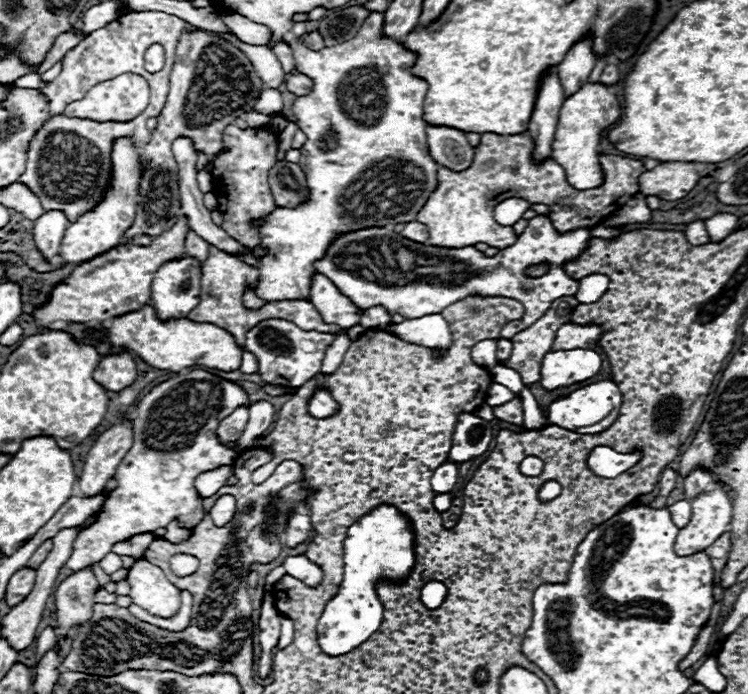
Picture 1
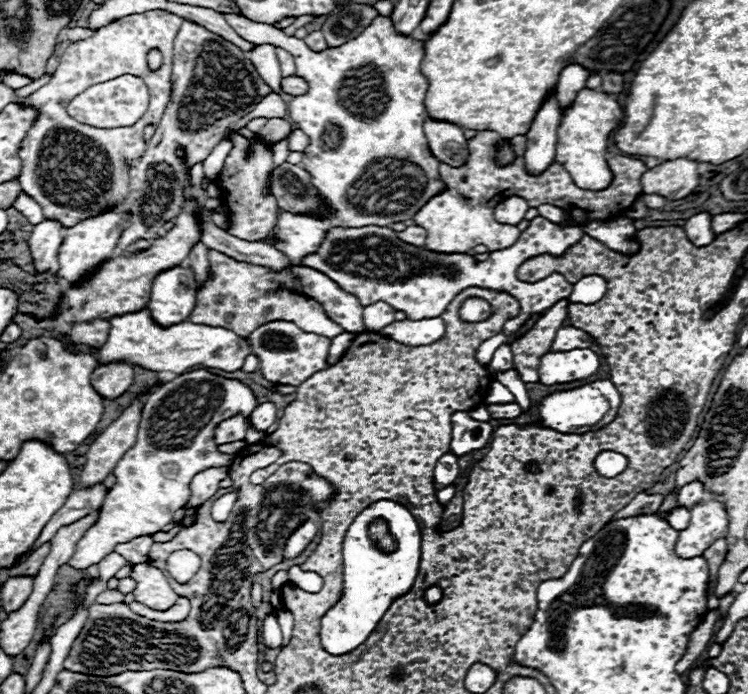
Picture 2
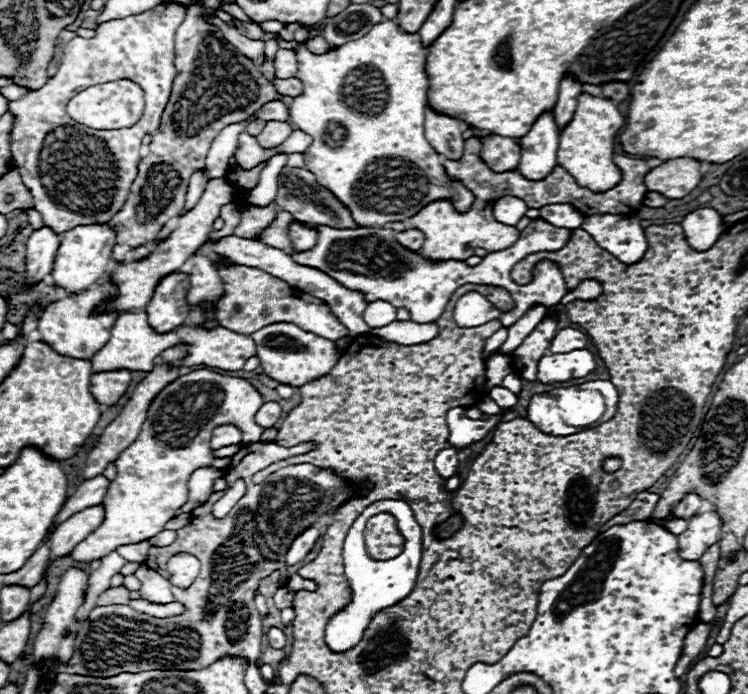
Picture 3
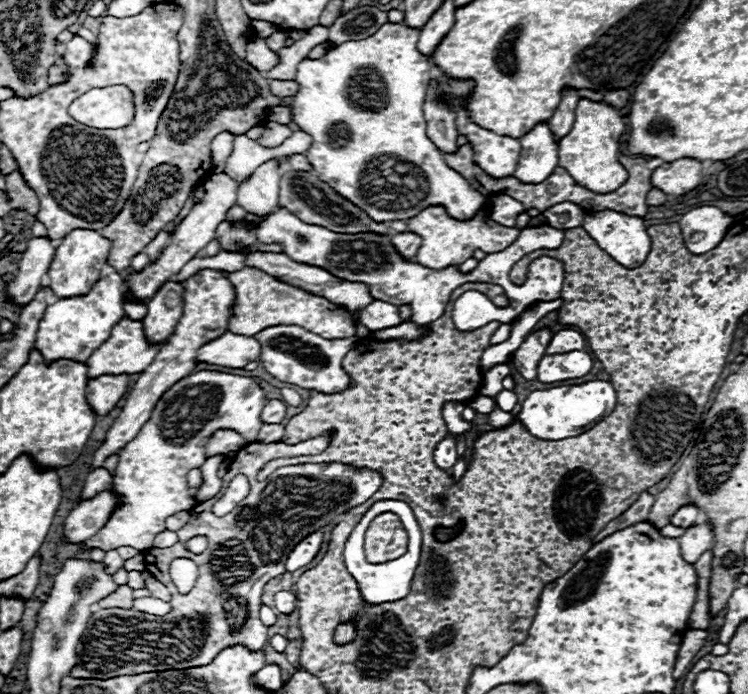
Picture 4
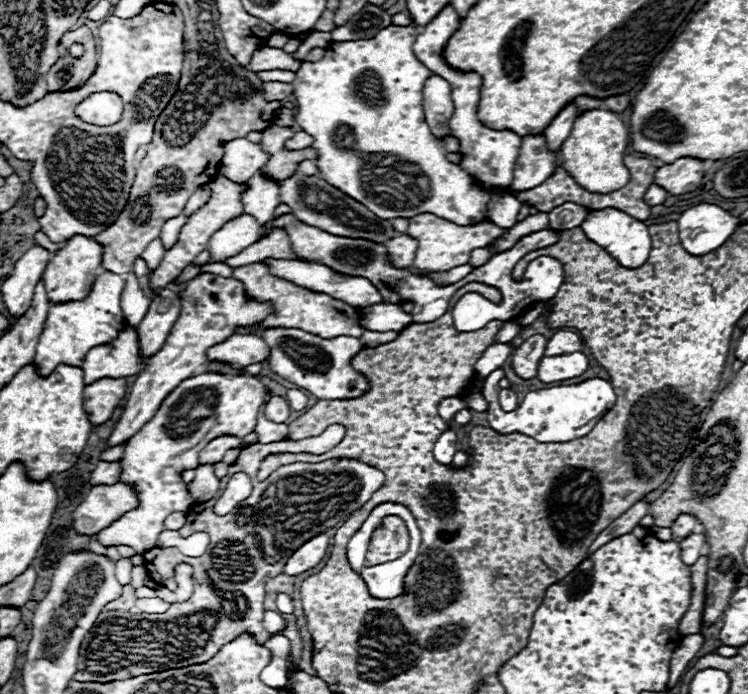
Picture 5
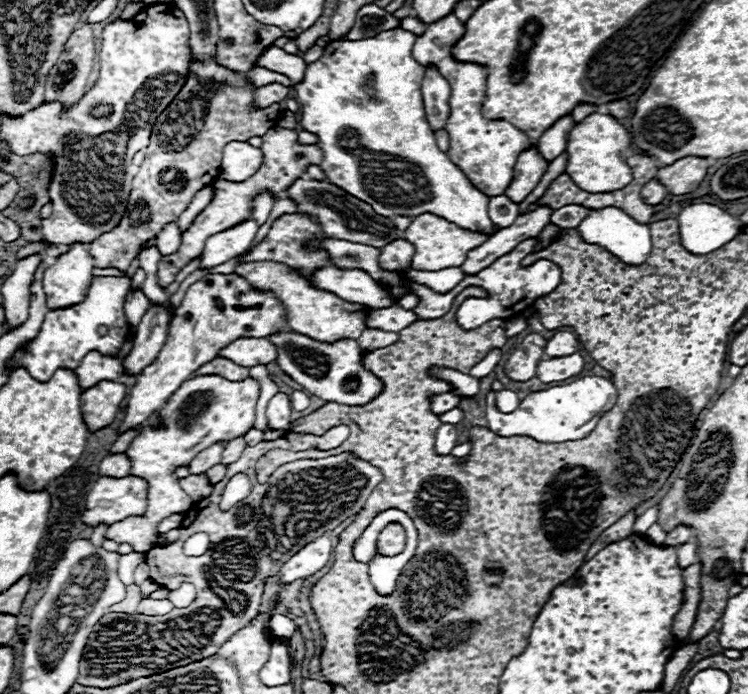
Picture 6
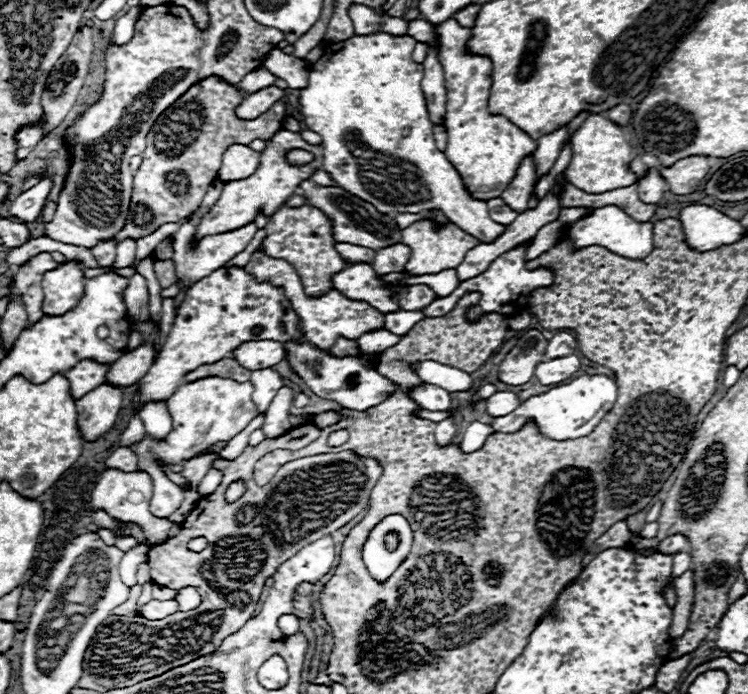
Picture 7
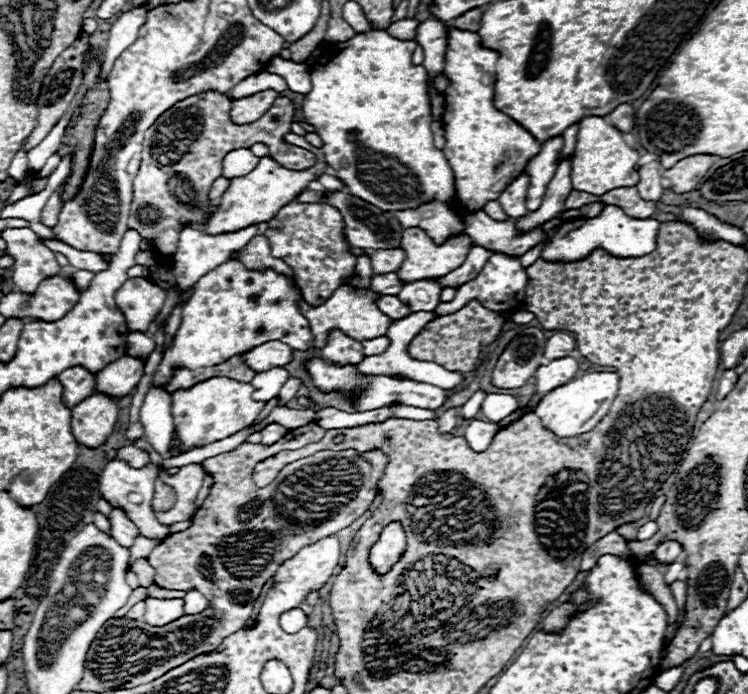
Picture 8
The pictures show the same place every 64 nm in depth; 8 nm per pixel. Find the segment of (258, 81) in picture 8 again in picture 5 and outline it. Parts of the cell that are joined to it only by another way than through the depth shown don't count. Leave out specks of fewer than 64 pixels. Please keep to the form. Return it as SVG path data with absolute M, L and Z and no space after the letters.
M268 70L268 72L258 72L258 76L264 82L278 80L278 82L294 82L294 72L292 70Z

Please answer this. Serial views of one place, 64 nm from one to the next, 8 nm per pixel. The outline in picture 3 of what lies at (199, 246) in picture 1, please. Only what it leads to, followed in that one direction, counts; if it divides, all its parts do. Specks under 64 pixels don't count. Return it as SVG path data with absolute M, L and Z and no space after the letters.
M198 250L192 258L186 260L186 264L190 264L190 288L192 288L188 292L190 306L196 306L200 300L220 298L222 282L210 260Z

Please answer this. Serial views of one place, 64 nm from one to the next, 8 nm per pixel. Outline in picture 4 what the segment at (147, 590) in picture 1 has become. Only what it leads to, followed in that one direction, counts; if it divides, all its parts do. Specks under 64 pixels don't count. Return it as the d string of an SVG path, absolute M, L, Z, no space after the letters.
M142 570L140 572L142 574L142 580L144 580L144 586L150 590L150 594L152 594L152 598L158 598L158 600L164 600L164 602L170 602L172 600L172 594L170 594L170 590L160 582L160 580L156 580L148 570Z

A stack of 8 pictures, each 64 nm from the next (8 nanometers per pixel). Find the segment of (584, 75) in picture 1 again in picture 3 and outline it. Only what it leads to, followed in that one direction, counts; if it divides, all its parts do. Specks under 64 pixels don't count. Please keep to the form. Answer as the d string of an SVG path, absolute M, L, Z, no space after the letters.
M564 74L562 82L560 82L560 90L558 90L558 100L554 106L554 114L556 114L556 124L562 130L562 126L566 126L566 122L570 122L574 110L576 110L576 96L582 92L582 84L578 80L574 80L572 76Z

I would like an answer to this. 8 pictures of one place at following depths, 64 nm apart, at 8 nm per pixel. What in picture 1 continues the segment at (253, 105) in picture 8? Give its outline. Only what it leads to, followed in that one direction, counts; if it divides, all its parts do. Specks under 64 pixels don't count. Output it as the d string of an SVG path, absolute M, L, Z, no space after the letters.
M294 74L294 76L290 76L288 82L286 82L286 88L288 88L292 94L296 94L296 96L306 96L306 94L310 94L310 92L312 92L312 86L314 86L314 82L312 82L308 76L304 76L304 74Z

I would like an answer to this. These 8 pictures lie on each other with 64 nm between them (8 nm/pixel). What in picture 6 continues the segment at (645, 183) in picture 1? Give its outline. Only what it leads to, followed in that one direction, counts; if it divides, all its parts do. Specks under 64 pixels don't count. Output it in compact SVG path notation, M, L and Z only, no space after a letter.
M686 156L670 166L662 166L656 172L656 180L660 180L670 194L680 196L680 194L694 192L704 180L706 170L708 170L708 162L704 158Z

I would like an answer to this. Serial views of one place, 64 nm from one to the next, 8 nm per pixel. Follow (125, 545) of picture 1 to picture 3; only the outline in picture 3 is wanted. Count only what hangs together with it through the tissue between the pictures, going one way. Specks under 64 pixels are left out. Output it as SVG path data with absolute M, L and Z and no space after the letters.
M148 540L138 542L138 544L126 544L126 546L118 546L118 548L116 548L116 552L118 552L124 560L128 560L128 562L140 562L140 564L146 562L148 550L150 550L150 542L148 542Z

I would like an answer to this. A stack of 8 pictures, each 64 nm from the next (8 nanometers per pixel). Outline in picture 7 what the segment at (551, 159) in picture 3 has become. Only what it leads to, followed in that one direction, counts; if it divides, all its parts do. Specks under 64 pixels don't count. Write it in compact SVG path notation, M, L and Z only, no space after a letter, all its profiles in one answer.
M526 156L526 158L522 158L522 162L518 166L518 176L514 176L514 180L508 184L506 192L502 192L502 198L516 212L524 212L534 184L536 184L536 164L534 164L532 156Z

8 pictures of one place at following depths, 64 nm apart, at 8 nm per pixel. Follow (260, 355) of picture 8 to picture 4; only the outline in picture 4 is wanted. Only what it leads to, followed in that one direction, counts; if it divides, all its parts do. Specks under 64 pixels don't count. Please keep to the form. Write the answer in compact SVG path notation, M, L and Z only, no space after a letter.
M224 332L222 336L206 342L196 360L206 364L216 364L224 368L244 368L248 362L260 356L260 344L252 336L240 336L234 332Z

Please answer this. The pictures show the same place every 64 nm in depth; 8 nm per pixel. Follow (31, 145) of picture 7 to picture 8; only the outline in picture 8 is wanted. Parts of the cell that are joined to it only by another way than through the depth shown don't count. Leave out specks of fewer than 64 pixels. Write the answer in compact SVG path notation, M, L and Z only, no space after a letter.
M26 140L22 142L22 150L17 152L8 170L8 174L16 180L22 180L29 175L28 158L26 158L28 152L24 149L25 144Z

